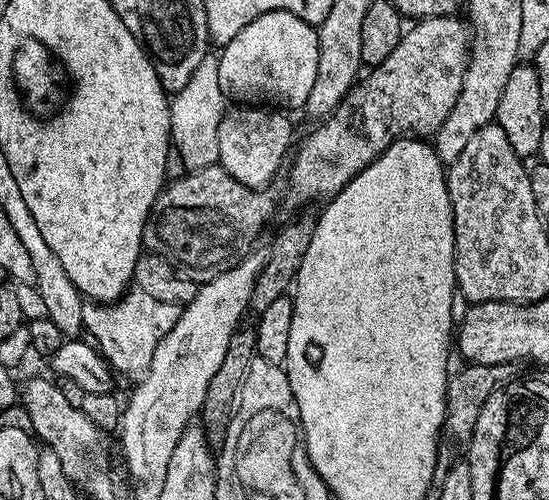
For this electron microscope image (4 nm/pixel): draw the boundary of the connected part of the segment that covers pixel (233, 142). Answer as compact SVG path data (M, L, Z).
M234 106L226 110L219 124L217 163L237 183L254 189L266 187L279 175L280 169L291 151L290 139L294 136L294 128L286 116L289 115L285 111L271 110L266 106Z

